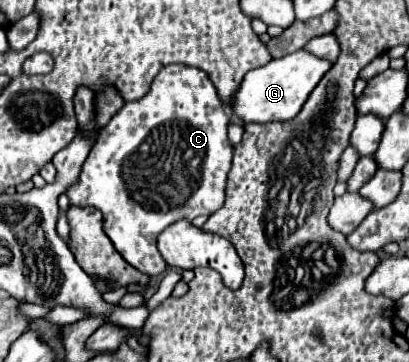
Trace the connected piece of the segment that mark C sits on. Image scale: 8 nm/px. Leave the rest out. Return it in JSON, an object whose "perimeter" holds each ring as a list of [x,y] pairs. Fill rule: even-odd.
{"perimeter":[[[171,63],[157,73],[145,97],[125,103],[101,129],[97,143],[81,167],[79,181],[73,183],[65,195],[73,205],[101,209],[105,217],[103,230],[121,257],[145,275],[159,275],[167,263],[157,249],[157,235],[179,219],[193,221],[199,215],[213,215],[223,205],[225,181],[233,157],[233,145],[227,139],[229,123],[229,113],[219,101],[211,79],[197,67]]]}

